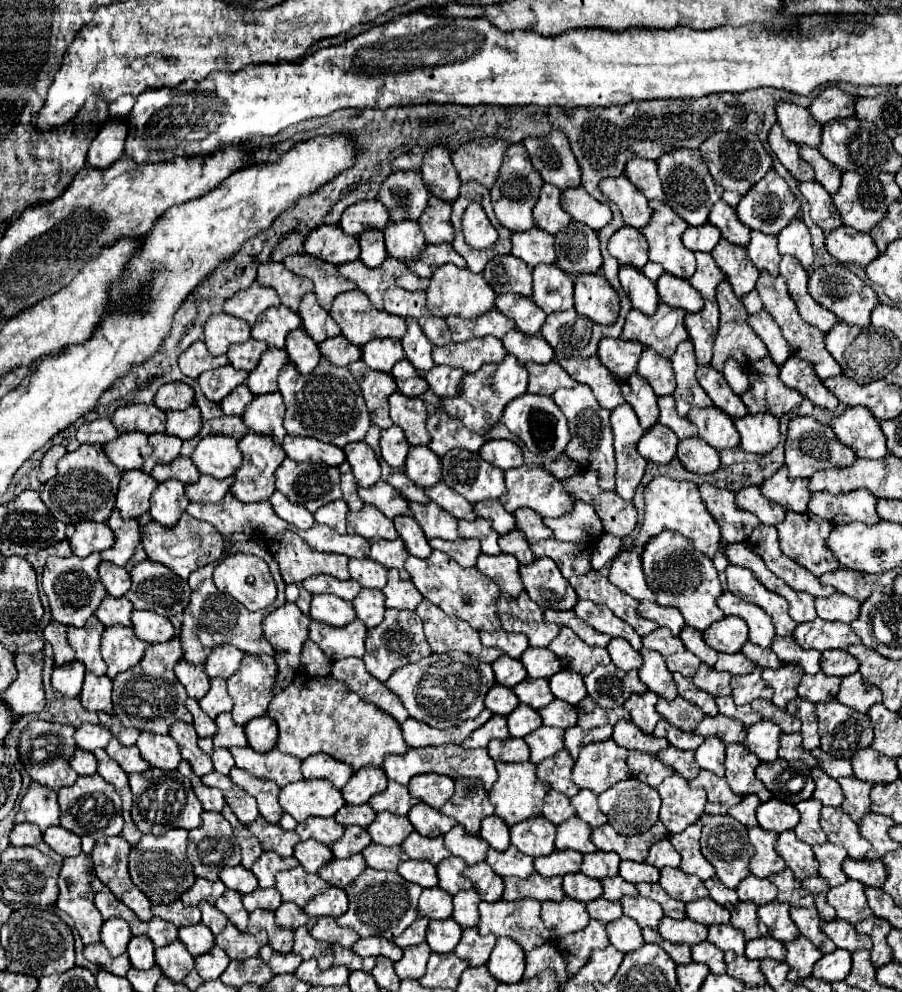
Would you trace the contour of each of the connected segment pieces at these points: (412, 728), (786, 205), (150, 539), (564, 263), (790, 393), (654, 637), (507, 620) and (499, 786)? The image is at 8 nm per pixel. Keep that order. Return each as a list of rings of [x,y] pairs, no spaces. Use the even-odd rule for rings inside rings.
[[[484,709],[476,719],[464,721],[458,727],[452,727],[446,731],[434,729],[422,721],[416,721],[410,717],[400,725],[400,729],[402,729],[402,737],[408,747],[430,747],[430,745],[438,747],[438,745],[456,745],[456,743],[460,745],[472,731],[482,727],[490,717],[492,717],[492,713],[488,709]]]
[[[770,169],[766,173],[766,177],[762,181],[758,181],[738,203],[736,213],[738,219],[748,227],[748,229],[758,229],[762,233],[768,235],[778,235],[800,211],[800,201],[794,197],[794,193],[790,191],[790,187],[786,185],[786,181],[782,177],[778,177],[778,173],[774,169]]]
[[[184,513],[180,517],[180,521],[176,523],[176,527],[172,527],[172,529],[166,529],[156,521],[150,521],[142,529],[142,547],[150,561],[166,565],[184,581],[188,579],[188,575],[192,571],[196,571],[208,563],[216,563],[224,553],[224,541],[222,541],[220,533],[212,525],[192,519],[188,513]]]
[[[572,221],[568,229],[556,235],[558,249],[558,267],[568,275],[580,273],[598,273],[602,267],[600,241],[596,231],[588,225]]]
[[[764,357],[752,365],[750,371],[750,389],[742,395],[742,401],[758,403],[758,411],[768,411],[774,417],[782,417],[790,413],[794,407],[802,403],[802,395],[796,389],[786,387],[778,377],[778,367],[770,357]]]
[[[660,627],[660,629],[652,631],[650,635],[642,637],[642,643],[646,649],[658,651],[664,657],[664,661],[672,673],[680,673],[684,677],[694,677],[694,673],[700,665],[700,659],[692,651],[688,651],[678,637],[672,637],[672,633],[668,629]]]
[[[526,591],[516,599],[502,595],[498,599],[498,615],[502,629],[508,633],[524,633],[530,639],[530,647],[548,647],[560,631],[558,625],[544,621],[544,609],[530,601]]]
[[[530,761],[528,763],[496,763],[496,769],[498,769],[498,781],[490,791],[490,803],[496,809],[494,815],[504,819],[508,827],[530,817],[540,817],[544,795],[550,791],[550,787],[536,779],[536,765],[532,765]]]

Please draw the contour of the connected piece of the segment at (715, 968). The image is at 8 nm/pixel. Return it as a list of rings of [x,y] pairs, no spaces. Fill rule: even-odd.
[[[702,941],[702,943],[698,943],[698,945],[692,947],[692,959],[694,959],[696,963],[708,965],[708,969],[710,969],[712,973],[716,973],[716,975],[722,975],[722,973],[726,971],[724,953],[722,953],[716,945],[712,945],[712,943],[708,943],[708,941]]]

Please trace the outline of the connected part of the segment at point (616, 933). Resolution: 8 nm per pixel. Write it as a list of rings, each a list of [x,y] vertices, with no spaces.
[[[620,917],[612,923],[606,925],[608,929],[608,937],[610,937],[610,943],[622,951],[622,953],[628,953],[628,951],[636,951],[644,945],[644,939],[642,939],[642,929],[636,925],[636,921],[632,921],[630,917]]]

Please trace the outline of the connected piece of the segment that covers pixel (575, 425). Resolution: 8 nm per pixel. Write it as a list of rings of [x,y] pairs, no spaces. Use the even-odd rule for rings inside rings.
[[[576,385],[574,389],[558,389],[552,399],[562,409],[564,417],[568,419],[568,427],[572,433],[572,439],[566,447],[566,455],[580,465],[580,469],[596,469],[598,471],[598,483],[604,491],[614,491],[614,437],[610,427],[610,411],[602,409],[588,385]]]

